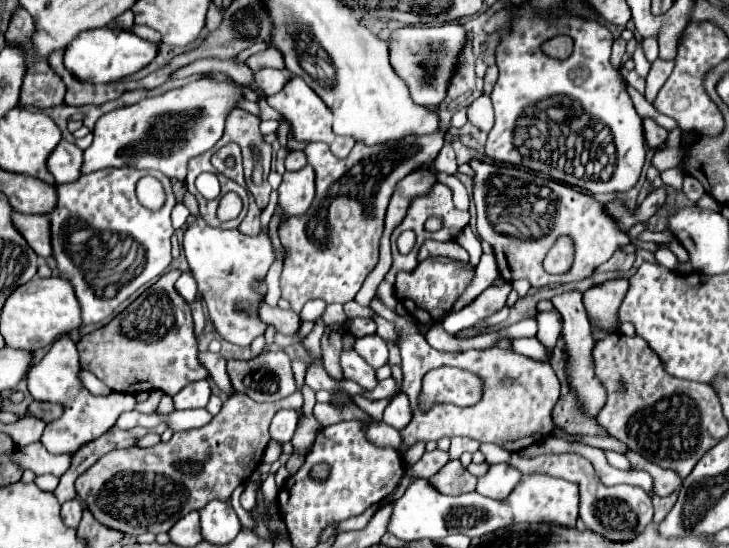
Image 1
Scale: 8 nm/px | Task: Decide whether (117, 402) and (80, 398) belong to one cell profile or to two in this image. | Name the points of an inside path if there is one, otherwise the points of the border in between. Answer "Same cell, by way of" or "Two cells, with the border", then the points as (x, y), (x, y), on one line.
Same cell, by way of (113, 402), (90, 398)

